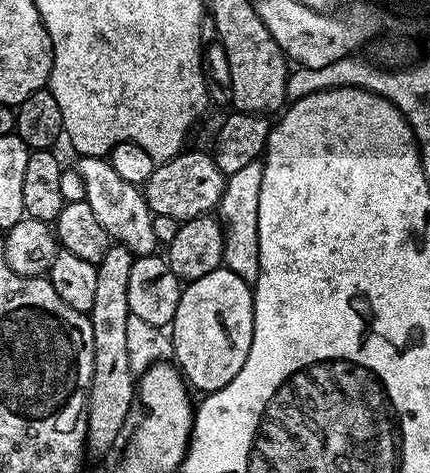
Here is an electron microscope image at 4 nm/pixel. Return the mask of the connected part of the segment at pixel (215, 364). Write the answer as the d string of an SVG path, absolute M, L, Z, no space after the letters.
M222 267L182 288L179 311L175 311L171 326L172 356L194 390L202 389L200 392L208 395L231 383L231 379L239 375L247 351L251 351L252 338L253 291L250 282Z

